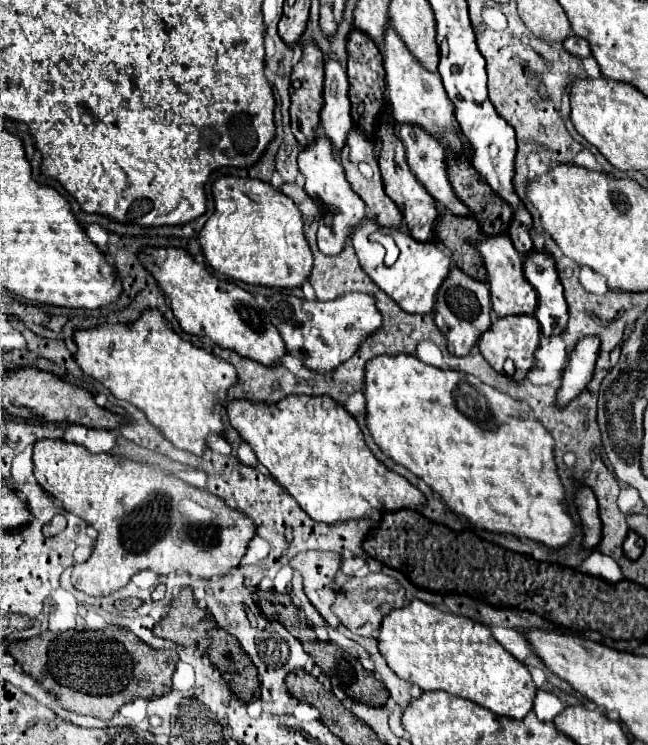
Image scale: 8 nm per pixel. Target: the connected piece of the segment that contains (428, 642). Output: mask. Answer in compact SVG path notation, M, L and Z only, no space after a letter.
M412 600L382 620L378 648L398 678L426 692L444 690L508 718L524 718L532 710L538 688L528 668L506 652L490 630L476 620Z

